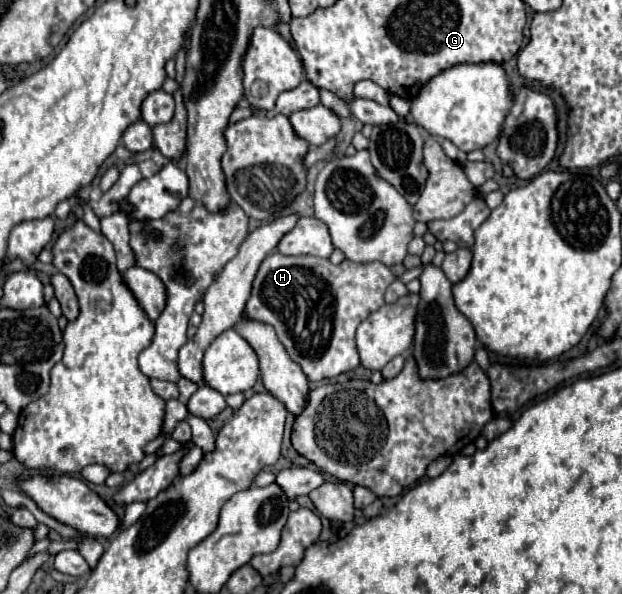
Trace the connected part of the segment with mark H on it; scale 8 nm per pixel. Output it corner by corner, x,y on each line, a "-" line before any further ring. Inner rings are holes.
273,252
261,262
257,270
257,276
253,280
253,292
245,306
245,318
273,326
279,342
285,346
291,360
301,366
301,370
311,382
319,382
323,378
333,378
343,372
355,370
361,364
355,346
357,326
367,320
371,312
379,310
385,304
383,294
387,284
391,284
393,280
395,276
391,268
387,270
387,266
379,262
357,264
351,260
343,260
339,266
333,266
329,258
285,256
281,252

